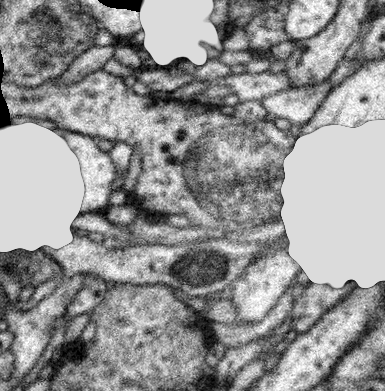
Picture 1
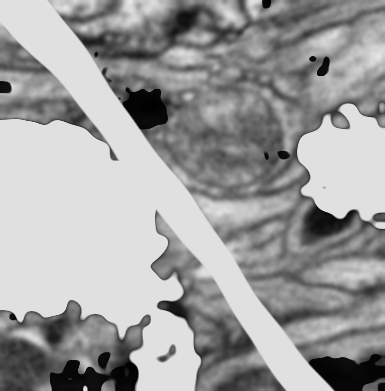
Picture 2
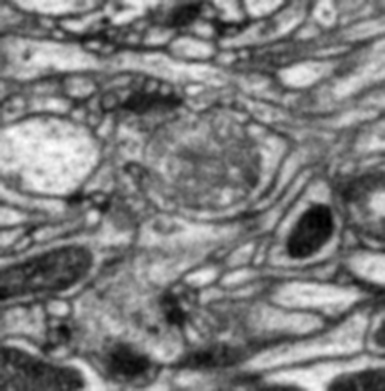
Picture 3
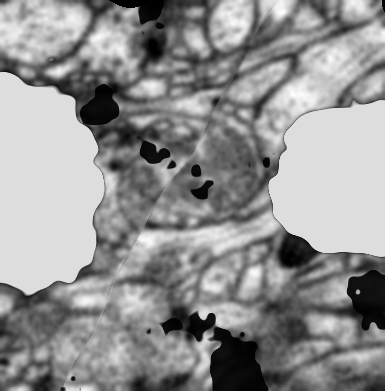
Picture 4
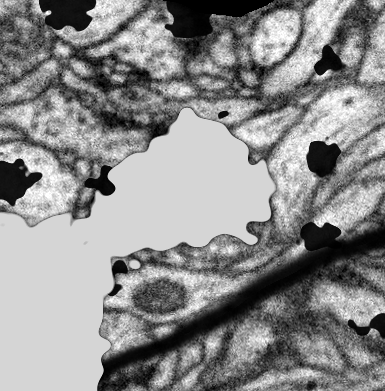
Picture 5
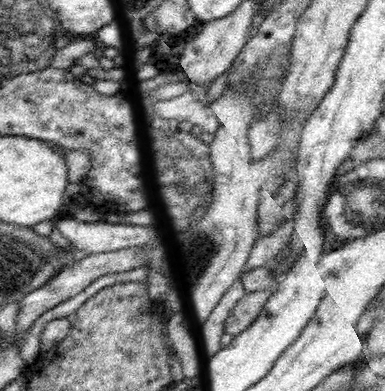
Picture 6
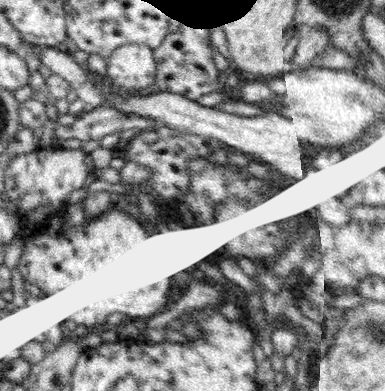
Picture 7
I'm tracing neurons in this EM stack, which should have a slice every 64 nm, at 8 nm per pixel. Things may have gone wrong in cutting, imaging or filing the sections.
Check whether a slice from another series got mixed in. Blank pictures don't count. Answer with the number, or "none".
7

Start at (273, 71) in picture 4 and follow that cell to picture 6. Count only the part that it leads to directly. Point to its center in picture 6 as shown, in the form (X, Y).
(183, 108)

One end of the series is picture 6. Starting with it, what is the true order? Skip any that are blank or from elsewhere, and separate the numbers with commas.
6, 1, 5, 4, 2, 3

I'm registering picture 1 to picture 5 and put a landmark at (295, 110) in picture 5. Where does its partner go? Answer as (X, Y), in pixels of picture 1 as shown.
(333, 84)

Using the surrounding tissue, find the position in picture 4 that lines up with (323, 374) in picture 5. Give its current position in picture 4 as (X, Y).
(355, 356)

